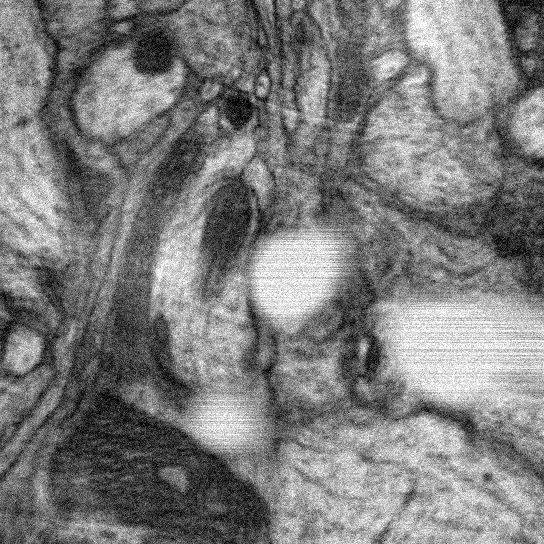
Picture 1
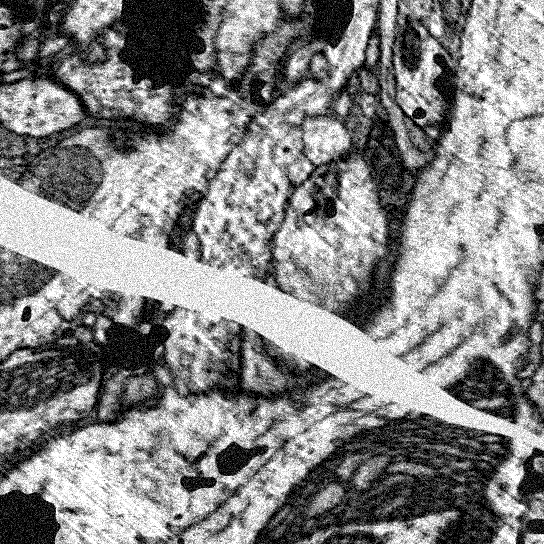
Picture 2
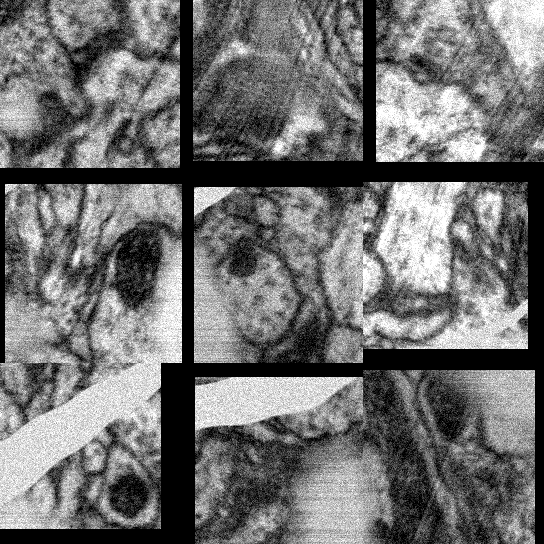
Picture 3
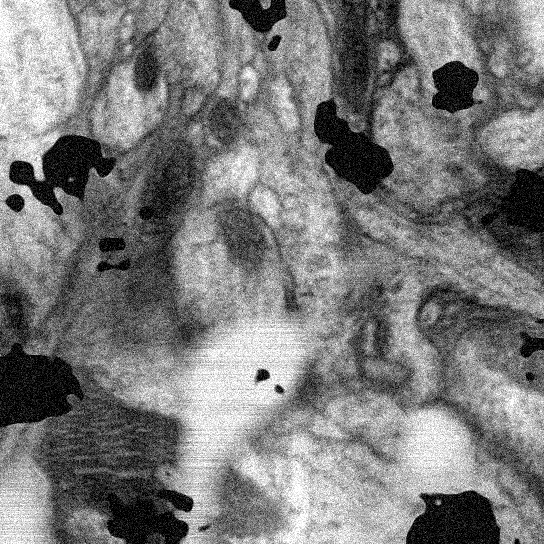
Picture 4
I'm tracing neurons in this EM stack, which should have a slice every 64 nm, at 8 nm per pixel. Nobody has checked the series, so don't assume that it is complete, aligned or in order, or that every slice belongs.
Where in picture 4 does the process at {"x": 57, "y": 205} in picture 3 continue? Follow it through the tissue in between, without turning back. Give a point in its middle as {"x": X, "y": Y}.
{"x": 308, "y": 66}

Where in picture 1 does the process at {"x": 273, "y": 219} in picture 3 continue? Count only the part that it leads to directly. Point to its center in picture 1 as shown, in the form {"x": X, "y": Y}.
{"x": 122, "y": 6}

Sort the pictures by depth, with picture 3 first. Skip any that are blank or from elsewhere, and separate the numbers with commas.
3, 1, 4, 2

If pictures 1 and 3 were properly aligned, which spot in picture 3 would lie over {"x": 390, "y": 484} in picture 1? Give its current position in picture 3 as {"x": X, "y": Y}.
{"x": 160, "y": 122}

